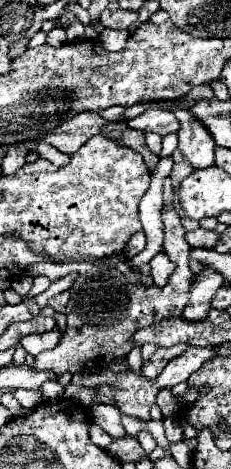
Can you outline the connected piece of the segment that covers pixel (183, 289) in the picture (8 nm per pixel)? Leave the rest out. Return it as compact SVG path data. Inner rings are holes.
M171 178L165 180L163 190L163 224L165 224L165 252L171 254L171 260L177 264L177 270L169 278L165 288L145 286L143 282L131 284L129 278L117 272L117 268L99 268L87 274L81 274L73 288L67 304L67 330L57 348L43 352L35 358L33 370L47 370L55 376L63 372L87 372L95 368L107 368L115 362L115 358L123 358L131 352L131 334L135 330L151 326L151 322L159 322L159 318L179 316L185 302L189 300L189 288L193 284L193 272L189 270L189 250L191 246L185 242L185 228L177 212L173 210L173 190Z

